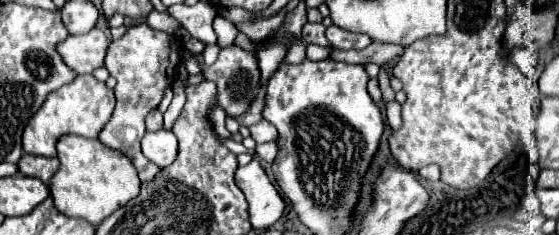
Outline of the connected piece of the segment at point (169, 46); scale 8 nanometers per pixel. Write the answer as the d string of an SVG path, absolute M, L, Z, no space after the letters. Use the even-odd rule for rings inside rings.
M137 22L135 26L131 26L123 38L113 40L107 48L107 56L105 56L105 68L109 70L109 74L117 80L115 86L115 110L109 118L109 122L103 126L101 134L97 136L107 148L119 150L123 152L137 168L139 180L141 182L149 182L155 178L155 174L159 172L159 168L155 164L151 164L149 160L145 160L145 156L141 154L139 142L145 134L145 118L147 114L151 114L153 110L157 110L159 102L163 100L165 90L173 84L173 76L177 76L179 64L181 64L181 44L177 42L175 36L153 30L147 22ZM129 132L135 132L135 136L131 138Z

